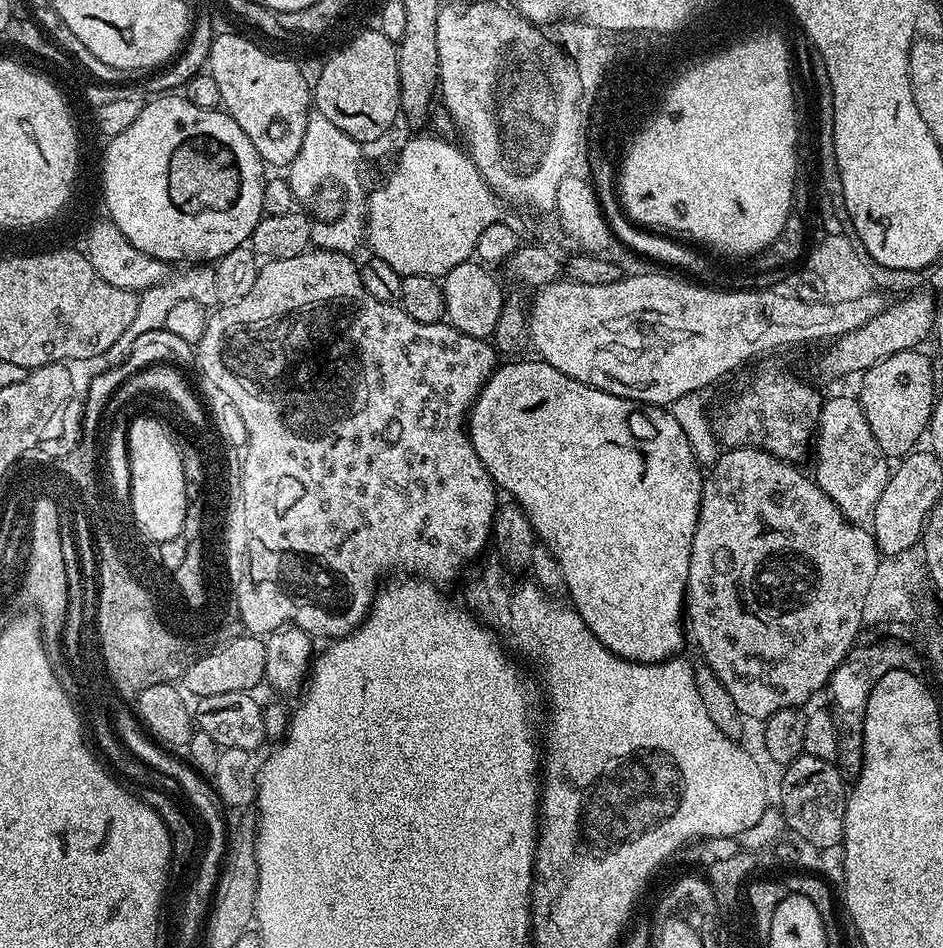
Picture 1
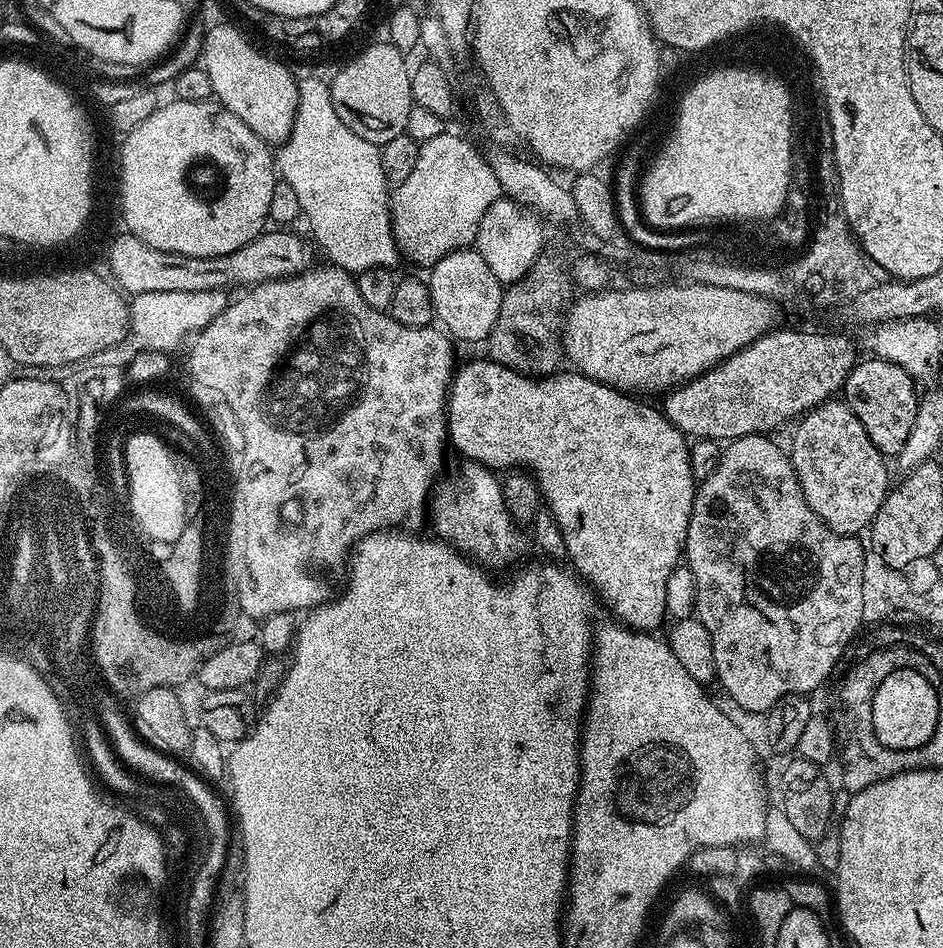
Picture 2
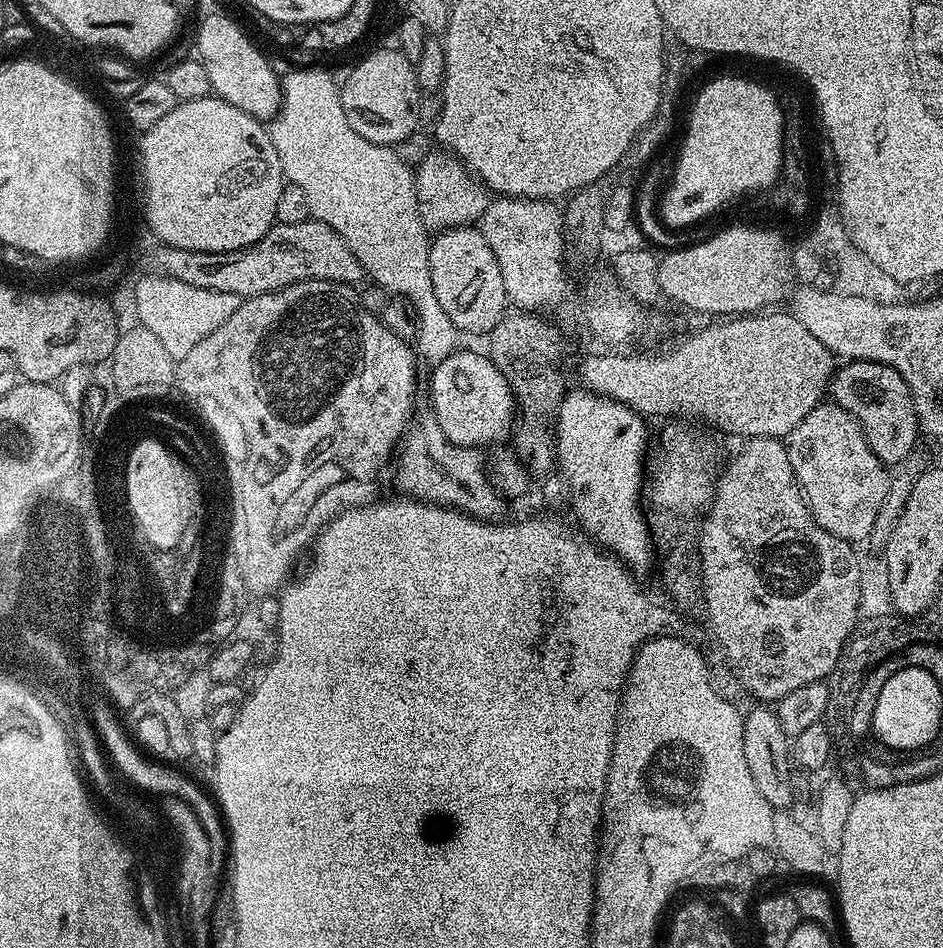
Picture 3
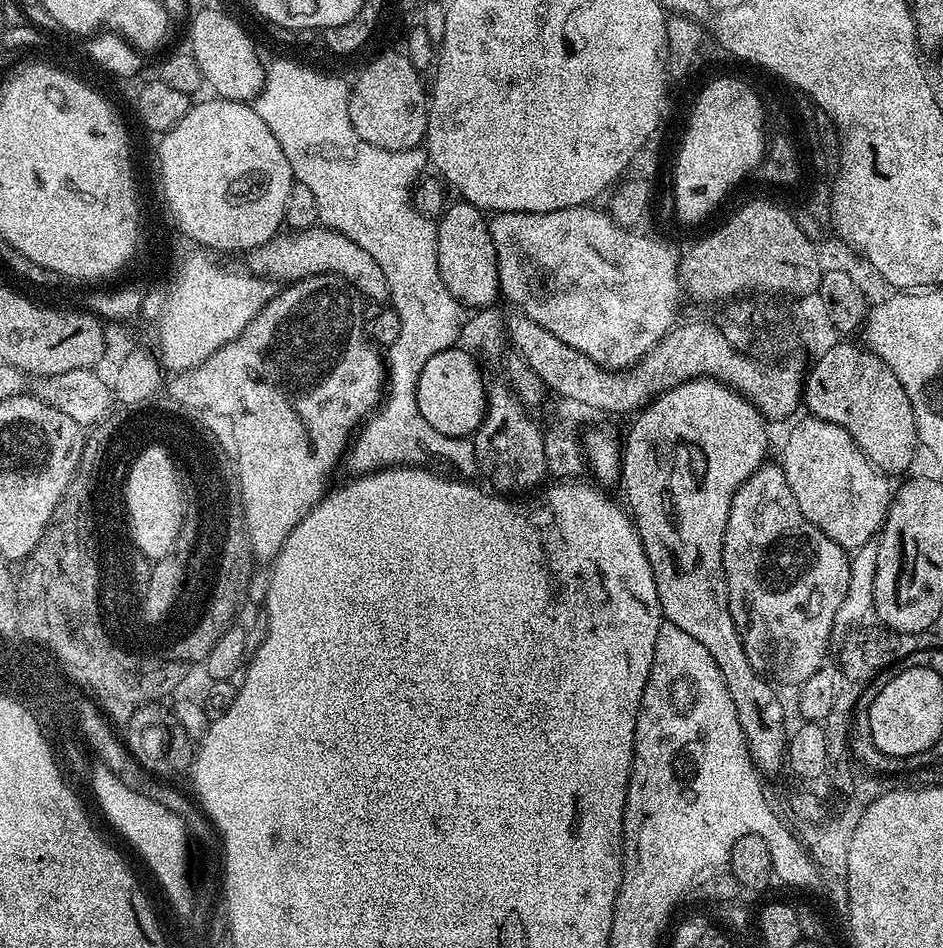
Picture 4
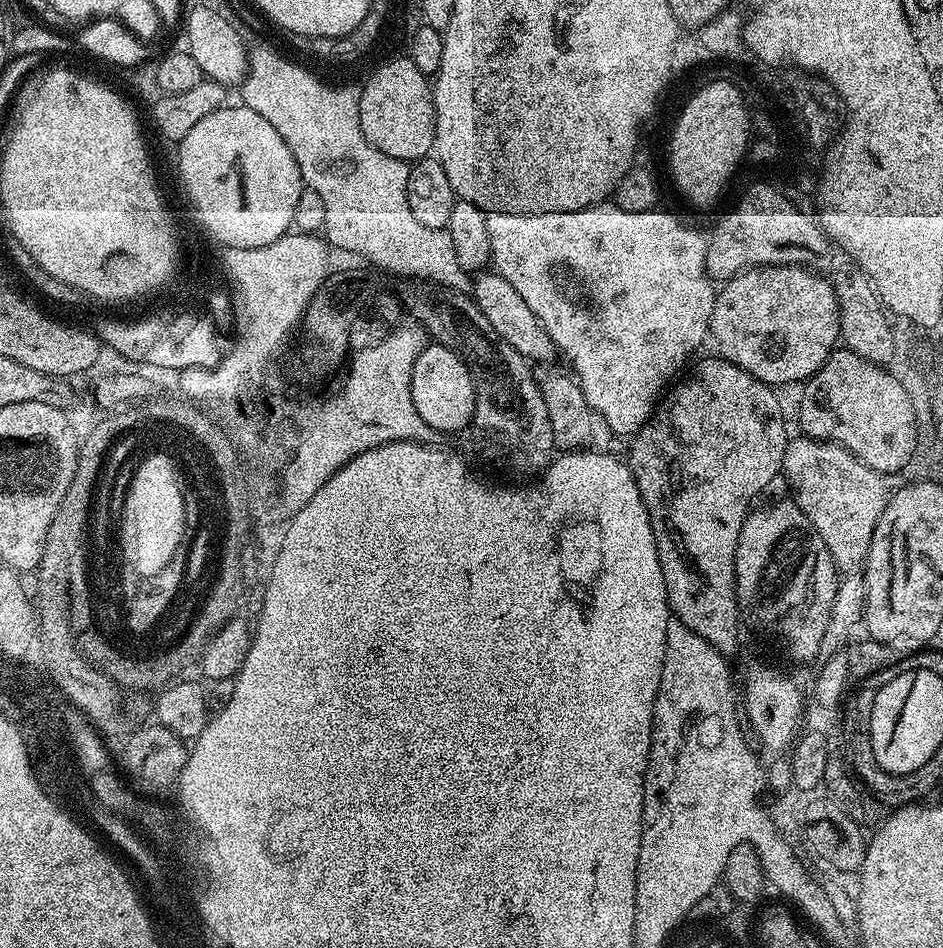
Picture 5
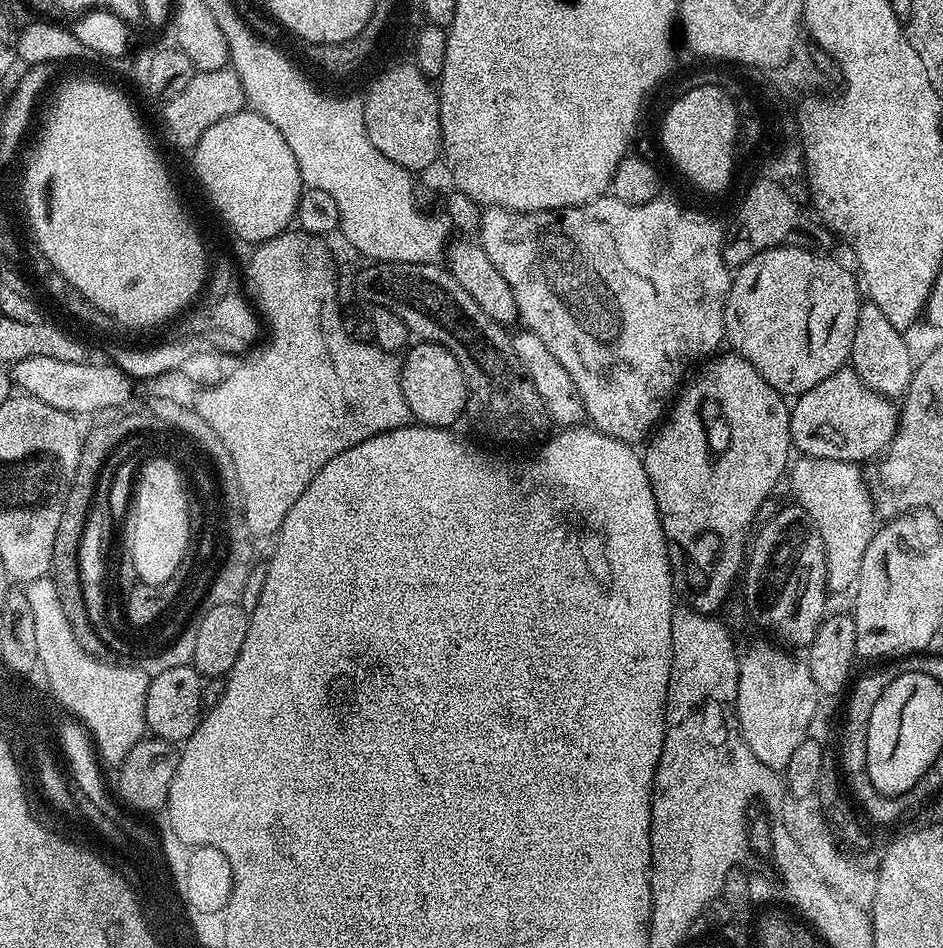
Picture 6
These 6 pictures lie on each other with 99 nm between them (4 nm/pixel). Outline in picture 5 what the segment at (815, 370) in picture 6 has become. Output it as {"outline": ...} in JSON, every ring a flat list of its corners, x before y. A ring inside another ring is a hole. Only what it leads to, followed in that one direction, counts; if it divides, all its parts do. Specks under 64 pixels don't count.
{"outline":[[768,264,765,268,750,268,738,273,717,291,714,310,710,314,708,334,711,343,716,343,715,351,763,384,799,385,808,381,840,340,840,304,836,301,836,291,832,289,831,279,824,277,823,280,820,276,823,275,819,271,799,268,796,264]]}

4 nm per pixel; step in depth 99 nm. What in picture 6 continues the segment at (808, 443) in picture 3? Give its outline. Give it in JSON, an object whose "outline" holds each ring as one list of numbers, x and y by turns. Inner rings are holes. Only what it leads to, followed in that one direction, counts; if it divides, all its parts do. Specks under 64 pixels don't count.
{"outline":[[804,456,795,464,796,461,790,468,792,492,796,495,795,503,806,510,824,543,828,591,836,594,855,589,862,570,862,554,866,554,866,546,870,546,878,527,869,481,864,481,856,469,859,467,850,460]]}

